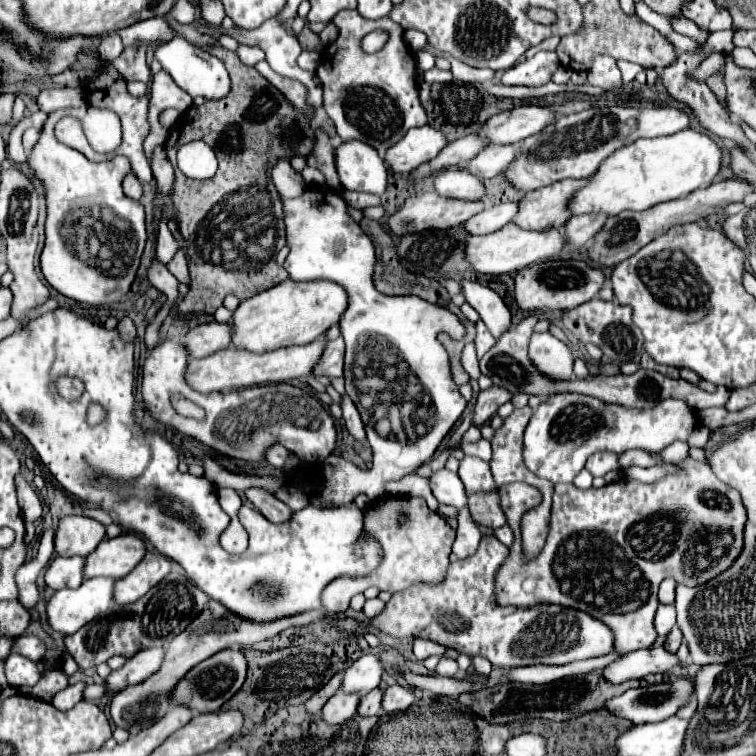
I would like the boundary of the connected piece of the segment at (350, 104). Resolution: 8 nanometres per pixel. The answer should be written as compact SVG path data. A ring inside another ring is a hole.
M356 10L338 12L332 22L338 26L340 34L326 46L326 52L320 54L320 64L316 68L324 90L322 106L336 124L342 140L366 142L384 156L384 152L410 128L426 124L426 110L420 104L416 88L416 62L412 50L404 42L404 28L390 18L366 20ZM376 28L388 30L390 40L384 52L366 54L360 42Z

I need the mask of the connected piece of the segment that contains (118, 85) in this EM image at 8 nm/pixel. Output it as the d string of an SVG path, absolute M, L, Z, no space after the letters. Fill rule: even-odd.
M116 68L102 70L92 82L88 82L84 86L84 94L86 94L86 102L90 106L102 108L102 110L108 108L108 110L118 114L118 118L122 122L122 144L114 150L114 154L124 154L132 164L132 172L140 180L152 180L152 170L150 170L150 164L144 156L144 148L142 148L142 142L144 142L144 138L148 136L148 130L150 130L150 126L148 126L148 100L144 96L142 98L130 96L128 90L126 90L126 80Z

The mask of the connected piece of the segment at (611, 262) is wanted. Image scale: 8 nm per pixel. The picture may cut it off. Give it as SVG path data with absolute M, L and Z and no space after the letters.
M726 180L726 182L710 184L708 188L696 190L692 194L688 194L686 198L662 202L662 204L652 206L650 210L644 210L644 212L622 212L622 214L612 216L612 218L606 220L606 224L602 226L602 230L594 236L592 246L588 246L588 256L590 256L590 260L596 266L614 268L622 260L626 260L632 254L636 254L636 250L640 250L646 244L650 244L654 238L666 234L666 230L670 226L686 224L686 222L698 222L700 218L708 218L710 214L718 214L730 202L742 202L746 198L746 194L752 194L752 192L754 192L754 188L748 186L742 180Z

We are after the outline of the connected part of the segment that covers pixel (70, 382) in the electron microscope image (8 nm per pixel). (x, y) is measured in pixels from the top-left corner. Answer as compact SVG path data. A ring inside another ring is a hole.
M60 376L54 380L54 386L58 390L58 394L66 400L76 400L78 396L82 396L84 392L84 384L78 378L70 378L70 376Z

